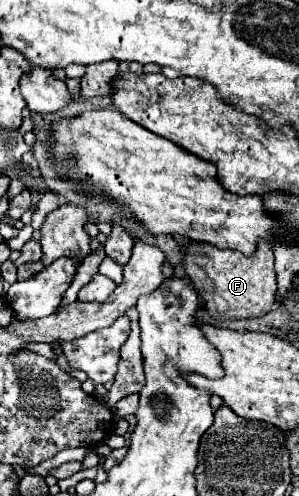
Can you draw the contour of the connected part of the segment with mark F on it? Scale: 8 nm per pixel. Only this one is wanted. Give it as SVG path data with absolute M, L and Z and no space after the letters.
M185 241L181 245L181 261L199 297L205 301L205 307L217 321L257 317L273 309L277 285L275 285L271 243L259 241L255 253L251 257L245 257L243 253L217 249L209 243Z

